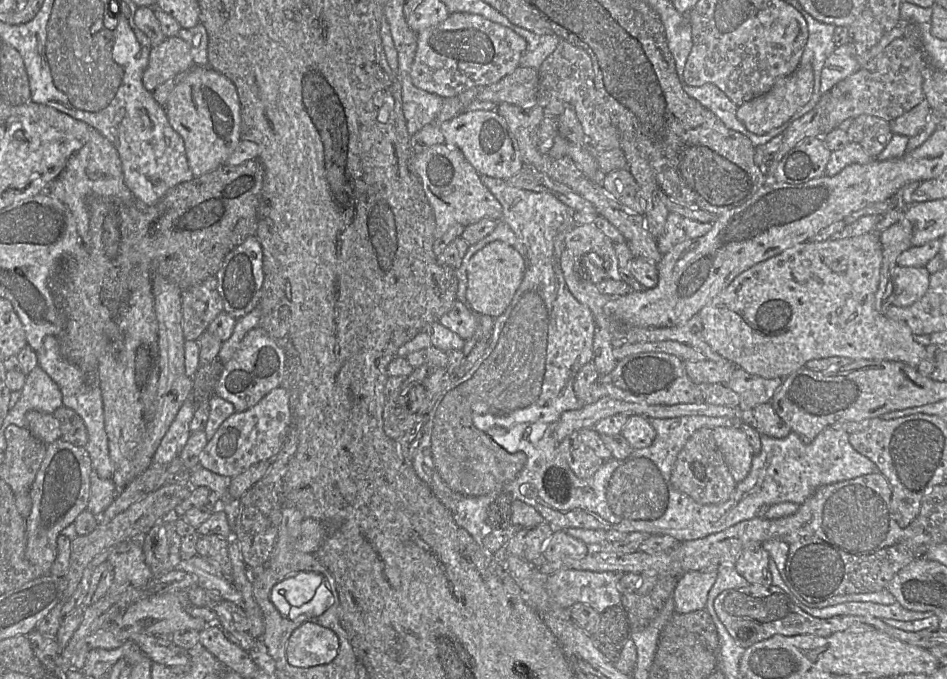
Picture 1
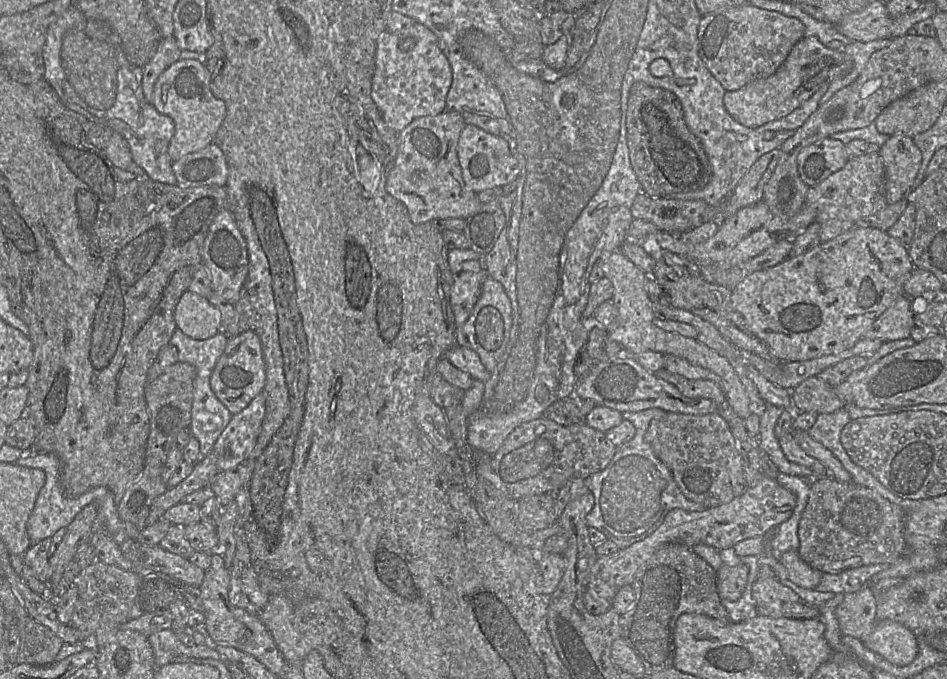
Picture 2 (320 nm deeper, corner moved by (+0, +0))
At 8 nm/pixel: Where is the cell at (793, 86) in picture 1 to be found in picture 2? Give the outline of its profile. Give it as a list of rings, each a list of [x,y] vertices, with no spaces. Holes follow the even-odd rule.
[[[816,36],[803,37],[774,74],[752,81],[738,90],[726,91],[724,106],[736,121],[749,128],[757,128],[790,114],[819,88],[848,75],[853,66],[850,56],[825,47]]]

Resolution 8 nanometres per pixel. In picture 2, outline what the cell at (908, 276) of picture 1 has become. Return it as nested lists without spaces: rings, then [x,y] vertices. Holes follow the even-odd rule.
[[[902,294],[873,322],[863,338],[883,342],[909,338],[914,319],[911,298]]]

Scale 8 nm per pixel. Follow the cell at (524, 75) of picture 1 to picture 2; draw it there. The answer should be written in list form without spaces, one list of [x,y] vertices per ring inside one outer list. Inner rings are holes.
[[[444,111],[436,116],[417,118],[399,132],[398,153],[387,178],[386,190],[406,207],[414,224],[424,224],[446,218],[467,219],[483,205],[478,198],[478,193],[465,185],[458,160],[458,142],[466,125],[459,112]]]

